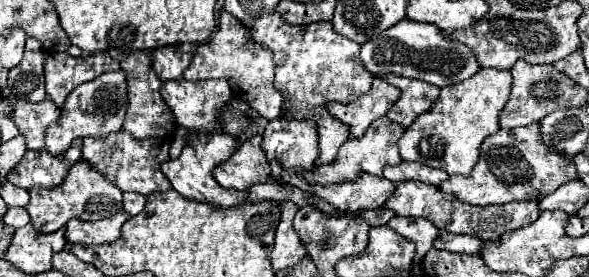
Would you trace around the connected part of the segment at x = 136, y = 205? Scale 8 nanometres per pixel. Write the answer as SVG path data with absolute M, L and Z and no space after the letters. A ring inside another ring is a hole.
M124 193L124 211L130 215L138 215L146 205L146 197L138 193Z

